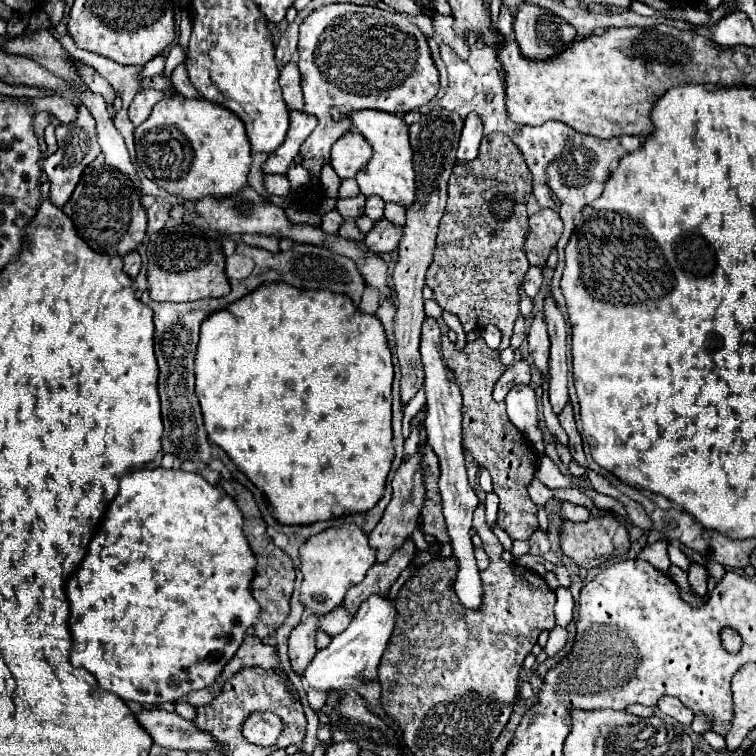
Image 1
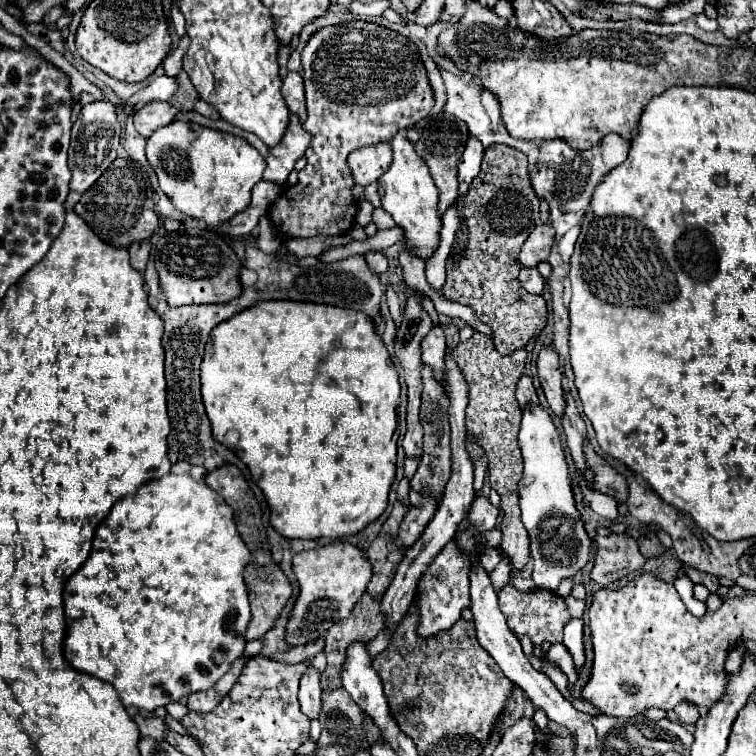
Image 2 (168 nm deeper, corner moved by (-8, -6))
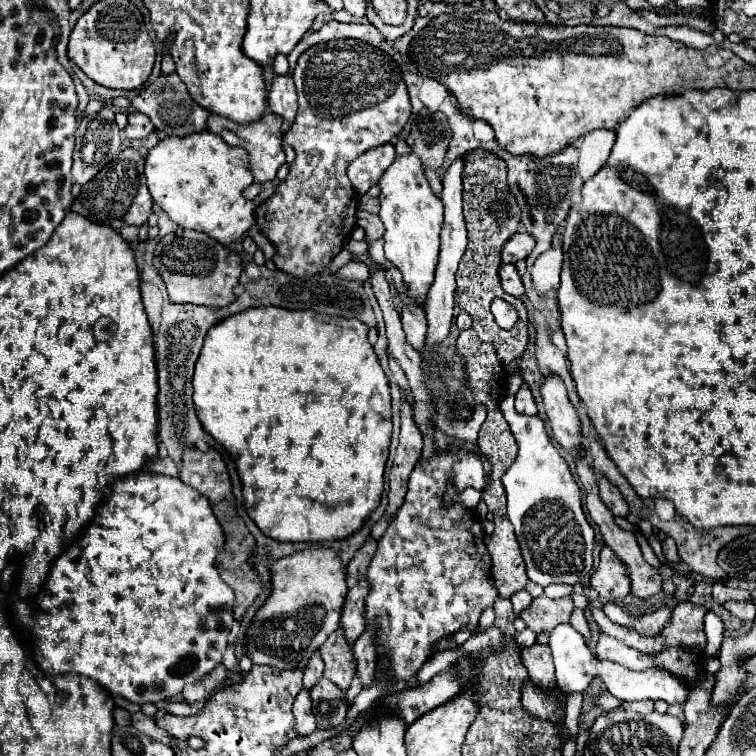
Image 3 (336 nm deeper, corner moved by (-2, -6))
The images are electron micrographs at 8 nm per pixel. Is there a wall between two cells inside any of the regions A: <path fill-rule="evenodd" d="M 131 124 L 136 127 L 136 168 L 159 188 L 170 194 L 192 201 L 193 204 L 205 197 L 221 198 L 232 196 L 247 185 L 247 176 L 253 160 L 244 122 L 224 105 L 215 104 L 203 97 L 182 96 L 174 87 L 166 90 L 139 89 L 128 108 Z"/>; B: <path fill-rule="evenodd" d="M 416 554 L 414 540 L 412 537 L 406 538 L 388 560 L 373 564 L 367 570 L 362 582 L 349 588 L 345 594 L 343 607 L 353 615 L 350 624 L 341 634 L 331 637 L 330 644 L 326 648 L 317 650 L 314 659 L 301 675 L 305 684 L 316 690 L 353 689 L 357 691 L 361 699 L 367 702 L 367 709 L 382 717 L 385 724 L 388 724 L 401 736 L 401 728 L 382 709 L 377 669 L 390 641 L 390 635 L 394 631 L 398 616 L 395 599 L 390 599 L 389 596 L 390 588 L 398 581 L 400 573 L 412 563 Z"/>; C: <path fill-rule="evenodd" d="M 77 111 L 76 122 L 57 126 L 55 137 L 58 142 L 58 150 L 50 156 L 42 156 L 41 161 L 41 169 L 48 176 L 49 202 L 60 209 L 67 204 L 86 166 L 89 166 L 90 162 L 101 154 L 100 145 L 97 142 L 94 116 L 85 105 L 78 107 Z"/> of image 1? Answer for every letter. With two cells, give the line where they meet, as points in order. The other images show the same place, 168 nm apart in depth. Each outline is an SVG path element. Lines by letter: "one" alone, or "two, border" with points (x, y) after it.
A: two, border (174, 91), (160, 99), (151, 108), (149, 115), (136, 127)
B: two, border (388, 593), (371, 594), (357, 608), (353, 615)
C: one

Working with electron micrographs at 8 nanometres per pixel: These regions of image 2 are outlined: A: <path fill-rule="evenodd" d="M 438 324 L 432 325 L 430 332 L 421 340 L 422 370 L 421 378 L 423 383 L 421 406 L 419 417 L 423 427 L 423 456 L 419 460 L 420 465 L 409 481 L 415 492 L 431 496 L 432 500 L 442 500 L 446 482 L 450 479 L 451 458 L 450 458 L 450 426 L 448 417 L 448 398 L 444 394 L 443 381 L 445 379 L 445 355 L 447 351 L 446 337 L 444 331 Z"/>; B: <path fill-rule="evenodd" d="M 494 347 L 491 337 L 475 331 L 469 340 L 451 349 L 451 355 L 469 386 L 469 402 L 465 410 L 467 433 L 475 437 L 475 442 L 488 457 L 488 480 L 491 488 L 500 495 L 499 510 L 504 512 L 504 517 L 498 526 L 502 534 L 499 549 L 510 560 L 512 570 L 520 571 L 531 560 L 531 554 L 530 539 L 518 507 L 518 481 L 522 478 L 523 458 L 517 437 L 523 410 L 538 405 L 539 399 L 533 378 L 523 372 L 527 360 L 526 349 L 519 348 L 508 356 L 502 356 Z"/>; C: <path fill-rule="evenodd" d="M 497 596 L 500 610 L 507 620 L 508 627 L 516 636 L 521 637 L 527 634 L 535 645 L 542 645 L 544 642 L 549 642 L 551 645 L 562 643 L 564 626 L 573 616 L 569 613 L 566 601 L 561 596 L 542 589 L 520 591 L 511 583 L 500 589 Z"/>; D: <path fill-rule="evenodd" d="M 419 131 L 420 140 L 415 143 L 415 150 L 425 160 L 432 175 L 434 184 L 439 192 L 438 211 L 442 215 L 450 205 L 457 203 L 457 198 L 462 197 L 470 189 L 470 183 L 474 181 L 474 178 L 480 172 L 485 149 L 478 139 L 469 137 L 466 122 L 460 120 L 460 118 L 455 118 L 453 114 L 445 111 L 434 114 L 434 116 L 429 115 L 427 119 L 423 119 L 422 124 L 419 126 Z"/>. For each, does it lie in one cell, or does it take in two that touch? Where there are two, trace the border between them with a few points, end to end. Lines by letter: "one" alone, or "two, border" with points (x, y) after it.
A: two, border (423, 365), (427, 364), (433, 370), (434, 378), (442, 385)
B: two, border (523, 374), (517, 381), (514, 391), (515, 400), (522, 411)
C: one
D: two, border (469, 137), (457, 161), (457, 193), (459, 196)

